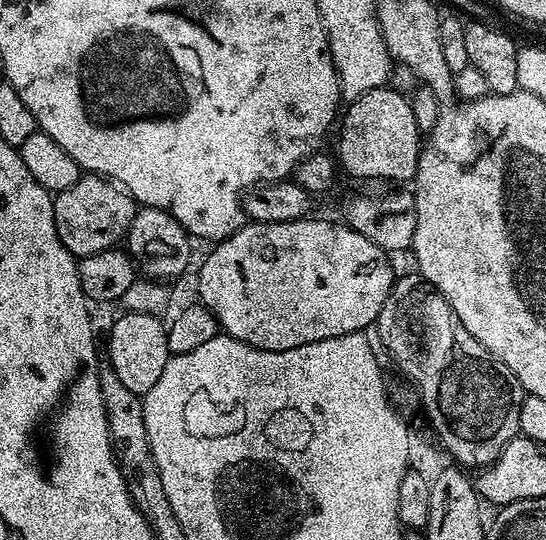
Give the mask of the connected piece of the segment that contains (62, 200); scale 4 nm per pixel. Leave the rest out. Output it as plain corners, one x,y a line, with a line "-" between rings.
91,174
81,175
70,190
55,193
52,205
58,238
74,258
117,247
127,237
130,222
138,211
136,201
119,184

